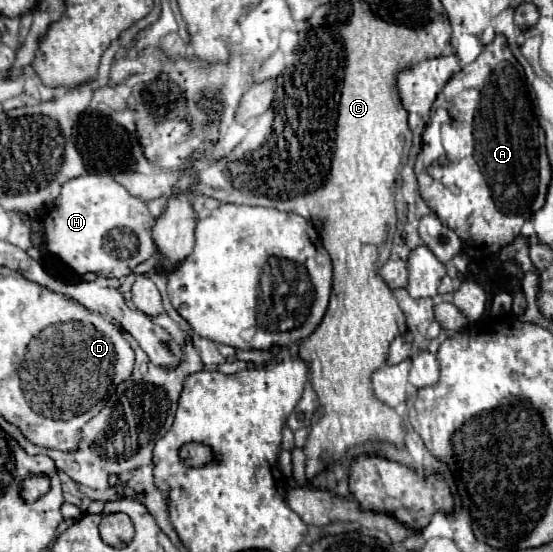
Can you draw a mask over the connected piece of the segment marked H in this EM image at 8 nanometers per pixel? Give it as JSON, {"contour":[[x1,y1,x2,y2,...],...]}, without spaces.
{"contour":[[90,173,80,175,78,179,70,179,62,185,62,191,54,205,44,215,44,241,50,253,58,255,70,269,78,275,88,271,96,273,98,277,112,277,124,279,132,273,132,269,154,255,156,247,152,241,152,225,154,215,148,211,146,201,130,195,110,173]]}

